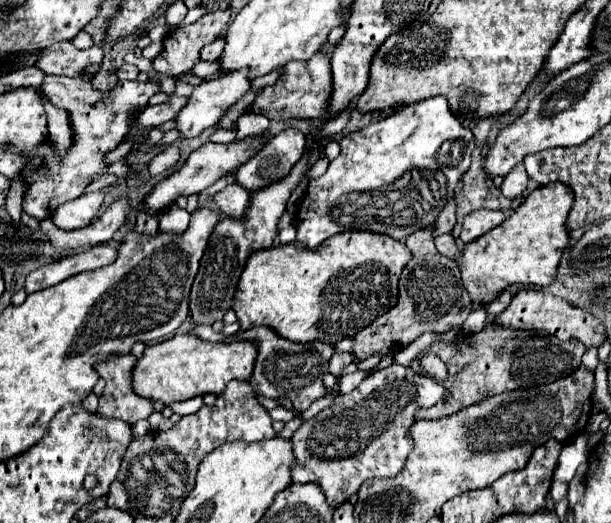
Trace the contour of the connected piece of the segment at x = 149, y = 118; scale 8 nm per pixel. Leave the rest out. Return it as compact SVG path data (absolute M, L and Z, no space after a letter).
M169 96L169 100L159 106L147 106L135 120L135 126L137 128L155 128L167 120L173 120L175 114L179 112L179 108L185 104L185 100L187 98L183 98L183 96Z

